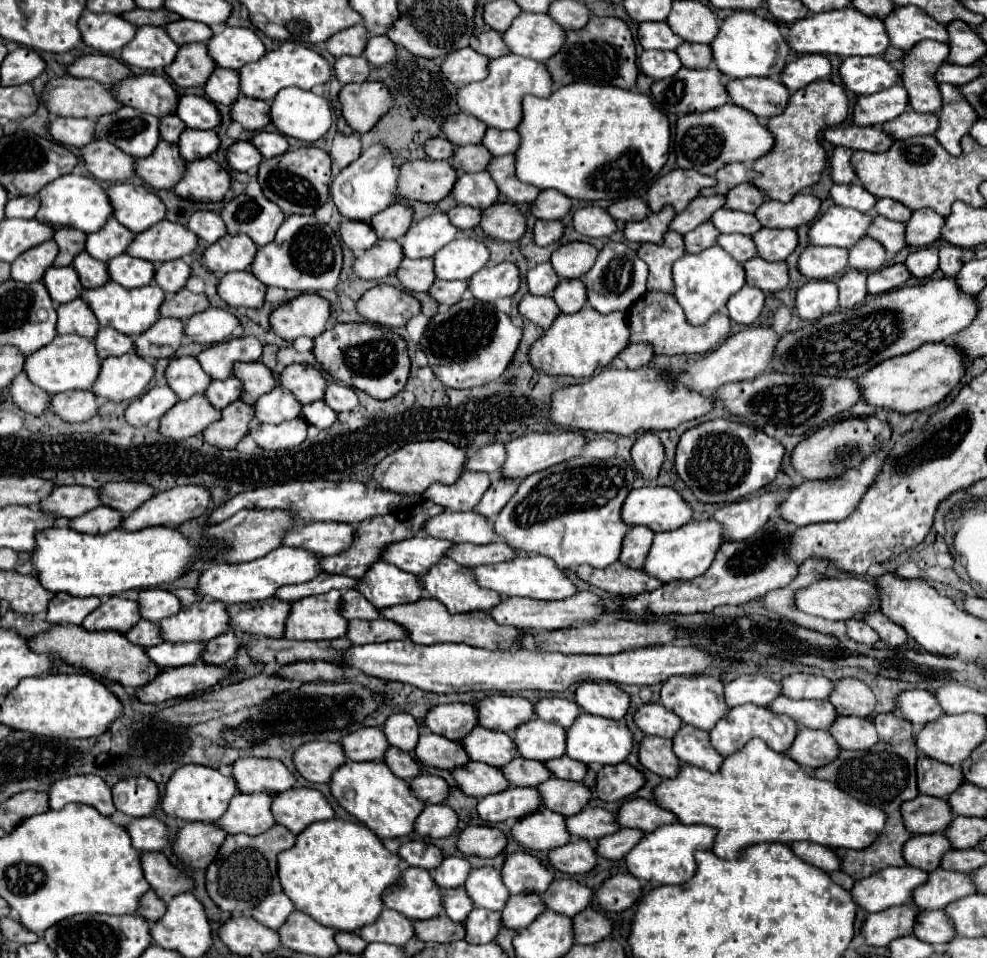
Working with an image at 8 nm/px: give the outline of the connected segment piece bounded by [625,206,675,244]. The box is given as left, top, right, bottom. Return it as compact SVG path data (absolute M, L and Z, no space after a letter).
M665 206L659 214L647 216L647 220L641 222L627 222L625 226L625 238L631 242L653 242L663 244L663 234L669 230L671 220L675 218L675 210L671 206Z

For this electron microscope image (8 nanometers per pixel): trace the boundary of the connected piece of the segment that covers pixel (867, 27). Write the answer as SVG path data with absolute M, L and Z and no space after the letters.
M847 6L843 10L831 10L823 14L809 14L795 22L787 30L787 42L797 54L837 54L837 56L883 56L889 48L889 36L883 20L861 14Z

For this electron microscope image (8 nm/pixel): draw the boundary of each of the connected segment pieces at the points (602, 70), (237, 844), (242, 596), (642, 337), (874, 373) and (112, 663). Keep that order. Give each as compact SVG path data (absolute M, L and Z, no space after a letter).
M593 16L585 28L567 32L563 48L547 60L547 70L551 72L555 84L587 82L595 86L619 86L629 90L635 86L639 74L631 30L619 18Z
M275 824L259 836L229 834L219 848L219 858L207 868L207 894L223 912L249 914L265 896L281 892L277 876L277 854L295 844L295 834L285 826Z
M279 546L271 550L267 556L257 558L245 564L213 564L201 576L195 586L195 594L201 598L213 598L223 604L241 604L265 600L275 594L279 586L285 584L301 584L313 580L319 574L319 556L303 550L303 548L287 548Z
M647 292L629 310L627 320L631 328L631 342L647 342L657 354L707 354L721 344L731 330L731 320L725 312L717 312L703 326L691 326L683 314L683 308L671 294Z
M923 344L923 348L917 348L915 352L909 352L907 356L895 356L895 360L885 360L885 362L877 364L875 368L871 368L863 376L859 376L857 384L859 384L861 400L865 400L867 404L909 414L909 412L919 412L919 410L931 408L937 402L941 402L959 384L963 374L965 374L965 358L959 354L957 348L953 348L951 344Z
M67 624L67 626L53 626L49 632L39 632L27 642L33 652L45 652L49 656L57 656L69 666L87 668L97 676L119 682L121 686L139 688L139 684L147 684L147 680L151 680L151 676L155 676L155 672L159 670L155 668L155 664L151 664L151 660L147 660L147 656L143 656L143 648L131 644L123 634L117 632L87 632L83 630L83 626Z

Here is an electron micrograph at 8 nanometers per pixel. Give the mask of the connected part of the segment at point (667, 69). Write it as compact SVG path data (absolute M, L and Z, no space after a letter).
M647 50L639 58L639 66L643 74L655 80L663 80L663 78L673 76L681 68L681 60L675 52L649 52Z

